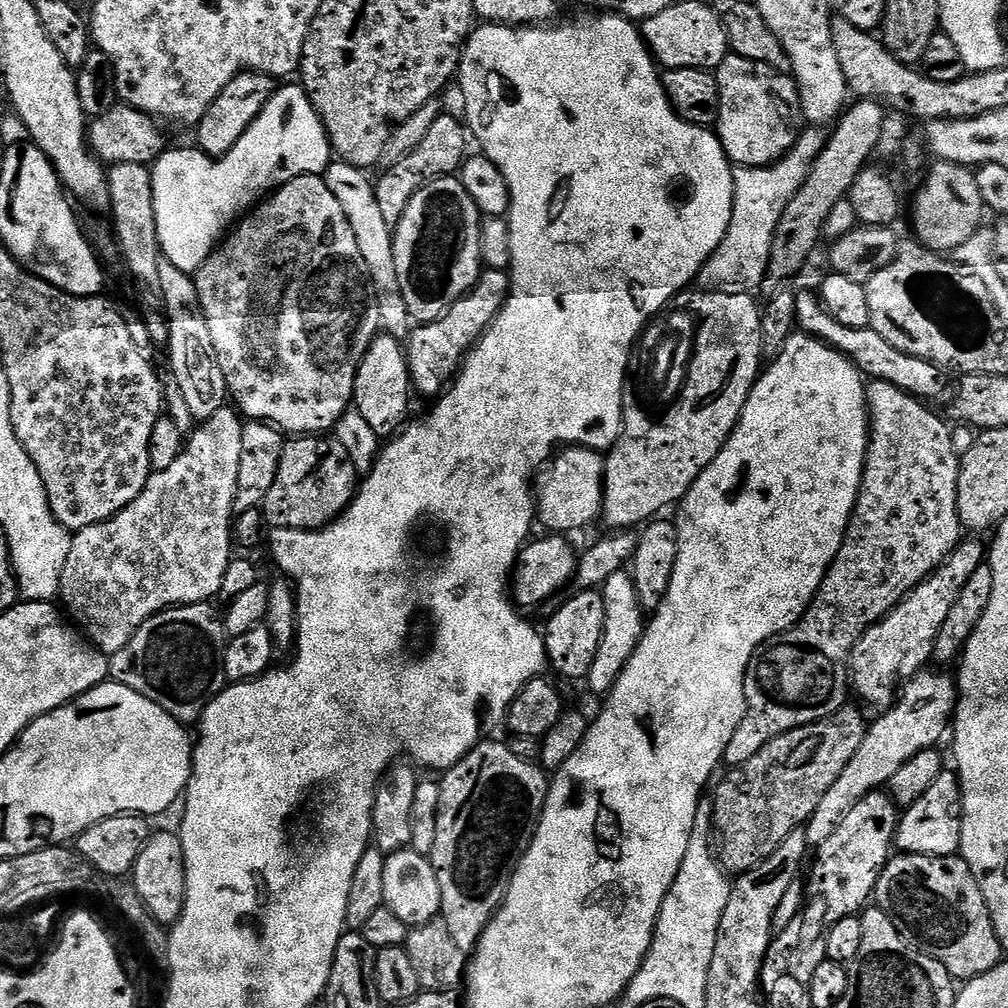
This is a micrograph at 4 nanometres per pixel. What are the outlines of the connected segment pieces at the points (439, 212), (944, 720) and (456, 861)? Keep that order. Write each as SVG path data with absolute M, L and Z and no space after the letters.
M443 176L440 180L432 180L426 186L422 186L422 190L418 190L418 194L414 194L414 198L410 198L410 206L406 206L406 214L402 214L400 221L394 225L392 245L394 246L394 266L398 269L398 286L402 286L402 298L406 298L406 306L410 310L413 321L429 324L430 321L438 319L439 316L447 312L450 305L462 299L476 285L476 280L482 271L480 263L481 223L482 217L478 206L474 206L474 198L470 198L470 194L466 194L466 186L456 176Z
M925 670L920 673L919 676L912 677L911 680L908 681L907 684L903 685L901 687L893 705L891 708L887 709L883 714L877 715L880 716L875 721L874 719L871 721L870 727L868 729L868 733L866 734L866 738L862 742L862 746L858 746L858 754L854 754L854 758L850 762L850 766L846 766L846 770L844 771L844 776L847 777L847 779L852 779L852 781L849 782L848 788L852 792L848 792L848 788L846 786L847 783L841 782L838 784L835 784L833 788L830 790L826 790L826 795L823 796L822 802L818 802L818 810L814 810L814 814L811 818L808 819L808 823L806 827L803 829L804 833L806 834L806 838L808 839L809 845L812 846L818 846L822 842L826 842L826 838L830 838L830 834L834 834L834 830L837 828L837 826L840 825L842 822L842 818L846 818L846 814L850 809L852 809L852 805L856 803L856 801L862 799L862 797L867 796L869 792L877 791L881 786L887 785L889 778L894 774L894 770L899 770L902 766L906 766L906 762L910 762L910 758L914 758L914 754L918 754L922 750L926 750L927 748L935 748L937 745L939 745L941 742L940 739L945 739L946 733L949 731L950 728L950 721L953 719L954 716L954 705L956 702L956 697L958 695L958 688L957 685L954 683L953 677L952 680L948 676L943 676L940 672L932 672L933 670Z
M488 738L475 744L472 751L447 769L443 776L444 780L439 781L442 802L438 802L438 838L434 838L434 850L430 859L438 874L438 890L442 890L442 923L446 930L450 930L450 938L454 938L458 950L471 954L475 952L486 926L508 893L512 872L504 872L504 859L512 852L513 861L519 862L534 838L548 797L550 776L539 763L518 758L518 754L514 754L507 743L499 744Z

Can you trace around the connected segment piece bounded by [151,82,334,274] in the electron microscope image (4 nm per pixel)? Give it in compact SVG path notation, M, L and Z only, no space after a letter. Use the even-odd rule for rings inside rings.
M293 82L277 87L266 102L262 114L238 138L234 150L224 156L213 158L200 151L199 147L169 147L156 163L151 165L154 186L154 222L158 226L160 255L178 270L194 274L208 261L208 255L220 243L222 237L247 213L269 194L299 176L320 176L333 163L332 144L326 130L299 83Z

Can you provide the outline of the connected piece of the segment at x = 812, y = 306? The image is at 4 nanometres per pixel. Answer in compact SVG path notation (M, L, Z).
M800 290L796 292L796 323L799 331L828 344L837 352L848 357L865 377L890 382L901 388L903 392L909 392L918 400L933 402L932 400L938 399L943 394L944 387L948 384L947 378L944 377L947 376L945 369L939 368L929 360L914 358L894 346L890 346L890 342L886 342L886 338L882 338L882 334L878 334L871 326L866 328L842 326L842 322L838 322L838 318L834 318L824 308L823 302L815 291L802 292Z

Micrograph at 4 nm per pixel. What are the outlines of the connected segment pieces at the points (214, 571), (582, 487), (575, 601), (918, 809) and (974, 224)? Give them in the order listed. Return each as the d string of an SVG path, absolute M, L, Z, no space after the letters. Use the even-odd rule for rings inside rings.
M235 407L218 409L187 439L182 460L185 465L188 463L192 472L153 472L142 494L138 494L130 506L117 516L81 528L73 535L66 570L62 570L59 599L64 600L66 612L68 607L67 615L101 652L111 654L122 650L134 638L142 622L165 608L174 608L178 604L203 604L211 601L211 596L220 596L226 566L234 559L234 509L244 425L241 413Z
M565 447L553 455L546 470L541 471L534 488L536 515L549 533L569 534L597 523L604 507L605 457L591 448Z
M576 590L573 593L573 596L549 618L548 625L542 628L542 635L550 668L568 680L583 681L590 674L590 666L594 666L594 654L598 654L598 646L602 642L606 606L599 591Z
M946 770L934 781L934 786L914 802L914 806L903 809L896 826L895 847L901 853L919 856L955 856L960 851L962 834L962 797L960 777L955 771Z
M933 163L924 185L916 192L916 201L912 204L912 228L915 239L929 252L952 254L968 238L981 230L986 205L982 190L978 190L976 173L963 164Z

